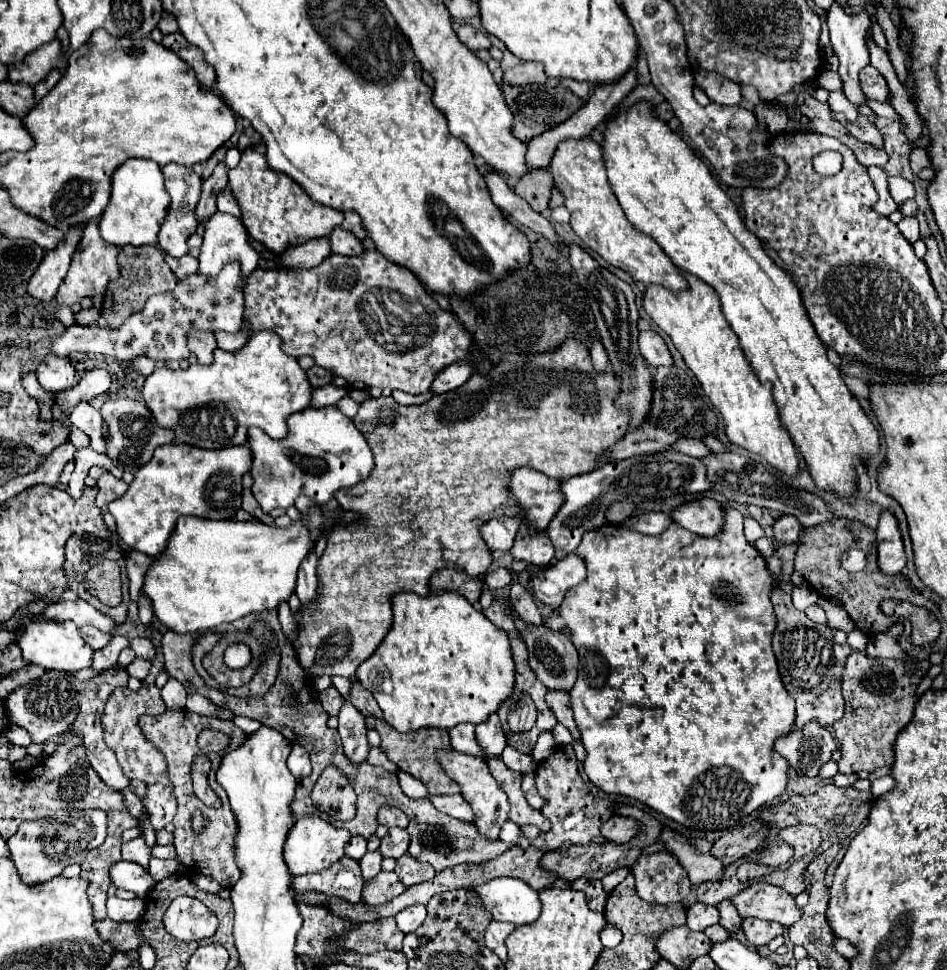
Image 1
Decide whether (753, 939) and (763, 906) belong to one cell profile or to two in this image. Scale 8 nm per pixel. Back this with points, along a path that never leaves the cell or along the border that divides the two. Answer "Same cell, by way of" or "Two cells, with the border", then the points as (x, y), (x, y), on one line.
Two cells, with the border (743, 919), (754, 917), (765, 921), (779, 922), (780, 924), (783, 924), (785, 927)

